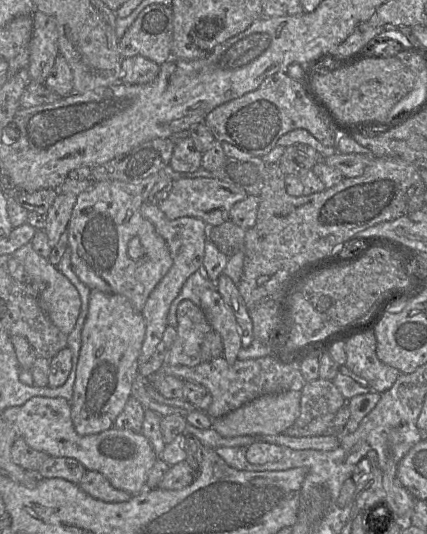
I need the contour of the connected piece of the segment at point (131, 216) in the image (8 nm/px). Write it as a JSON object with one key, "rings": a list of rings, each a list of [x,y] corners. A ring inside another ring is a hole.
{"rings":[[[158,174],[136,183],[93,182],[89,189],[77,196],[68,225],[71,265],[80,281],[91,290],[125,296],[138,312],[142,312],[151,291],[173,264],[165,240],[140,211],[157,181]],[[133,239],[142,246],[141,255],[137,251],[135,256],[129,255],[128,245]]]}

